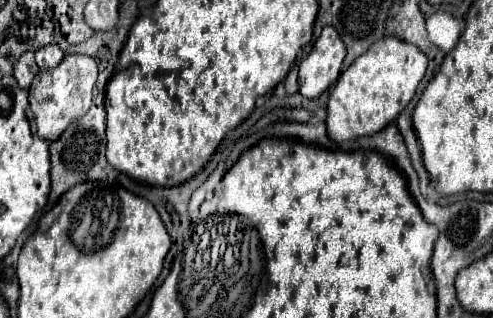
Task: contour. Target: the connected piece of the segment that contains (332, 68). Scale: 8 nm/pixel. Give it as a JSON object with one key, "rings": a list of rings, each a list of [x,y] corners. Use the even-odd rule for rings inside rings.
{"rings":[[[324,27],[314,43],[312,53],[300,63],[298,85],[300,93],[308,99],[320,97],[330,85],[336,83],[342,63],[346,57],[346,47],[336,33],[336,29]]]}

